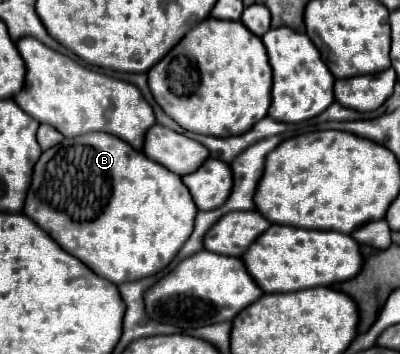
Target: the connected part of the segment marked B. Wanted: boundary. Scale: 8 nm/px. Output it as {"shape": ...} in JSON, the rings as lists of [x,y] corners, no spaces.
{"shape":[[[83,134],[79,138],[65,138],[59,146],[41,154],[35,164],[23,214],[97,276],[119,286],[153,276],[175,258],[191,236],[197,206],[177,174],[149,160],[143,152],[133,150],[121,138],[113,134]]]}

